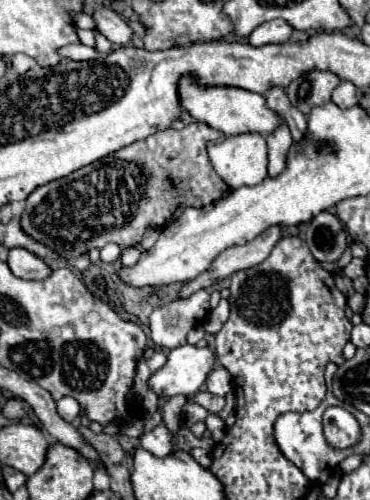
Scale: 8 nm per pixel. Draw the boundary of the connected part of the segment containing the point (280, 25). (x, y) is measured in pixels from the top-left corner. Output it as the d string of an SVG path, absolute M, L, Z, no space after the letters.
M273 19L273 21L261 23L249 35L249 43L255 47L267 45L267 43L285 43L285 41L289 41L291 33L293 33L293 27L289 27L289 23L285 23L285 19Z

